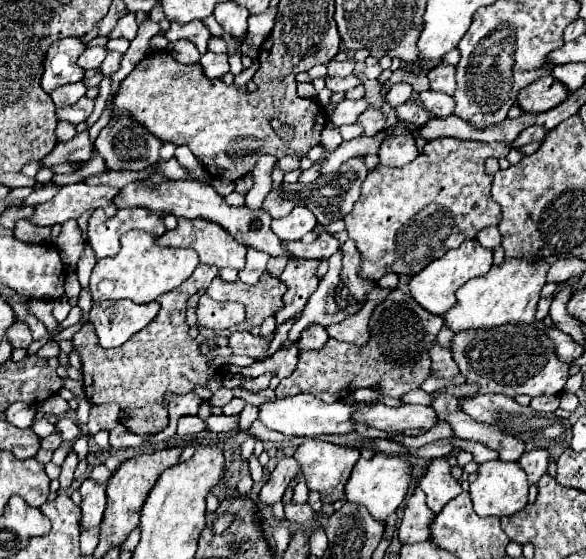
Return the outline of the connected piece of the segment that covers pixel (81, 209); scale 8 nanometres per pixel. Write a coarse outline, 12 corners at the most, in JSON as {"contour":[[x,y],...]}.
{"contour":[[64,186],[28,218],[38,226],[64,224],[88,210],[114,216],[118,188]]}

